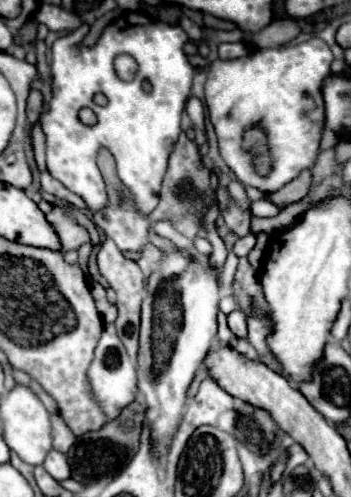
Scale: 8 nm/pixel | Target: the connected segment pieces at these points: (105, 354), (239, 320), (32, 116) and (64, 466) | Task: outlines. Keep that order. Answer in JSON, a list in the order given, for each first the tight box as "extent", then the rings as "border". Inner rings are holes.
[{"extent":[88,324,136,420],"border":[[[106,324],[104,326],[102,338],[100,338],[100,342],[96,346],[96,352],[94,352],[94,362],[92,362],[90,370],[88,370],[88,380],[92,384],[92,392],[98,398],[102,410],[112,420],[118,418],[120,410],[124,406],[128,406],[136,398],[136,366],[130,360],[124,344],[120,342],[114,324]]]},{"extent":[228,310,246,338],"border":[[[240,310],[228,314],[228,326],[238,338],[246,338],[246,316]]]},{"extent":[26,90,42,126],"border":[[[30,90],[30,96],[28,96],[28,108],[26,108],[26,114],[28,114],[28,124],[34,126],[38,122],[38,116],[42,112],[42,96],[38,90]]]},{"extent":[44,450,70,480],"border":[[[50,450],[48,452],[48,456],[44,460],[44,468],[56,480],[66,480],[70,476],[70,466],[68,466],[66,454],[62,454],[58,450]]]}]

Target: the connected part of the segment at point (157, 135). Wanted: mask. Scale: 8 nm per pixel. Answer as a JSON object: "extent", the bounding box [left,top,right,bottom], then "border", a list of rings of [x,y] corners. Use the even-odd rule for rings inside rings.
{"extent":[40,12,194,212],"border":[[[128,12],[120,18],[116,18],[112,24],[108,24],[98,42],[94,46],[84,46],[82,40],[88,34],[88,24],[82,24],[80,28],[72,30],[68,36],[60,36],[52,44],[52,98],[48,108],[40,116],[40,128],[46,134],[46,164],[48,172],[60,180],[68,190],[82,196],[90,210],[100,210],[106,204],[106,186],[102,180],[102,174],[96,166],[96,154],[98,148],[108,148],[116,160],[118,178],[134,190],[136,202],[142,202],[142,212],[152,212],[158,206],[158,192],[162,176],[168,168],[168,156],[180,136],[180,118],[186,106],[186,100],[190,96],[192,78],[194,78],[194,66],[188,62],[184,54],[184,44],[188,42],[186,32],[176,24],[166,24],[160,20],[152,20],[138,12]],[[118,54],[128,54],[136,60],[138,72],[132,82],[124,82],[114,72],[114,58]],[[96,92],[106,94],[108,104],[96,106],[92,102],[92,96]],[[82,108],[94,110],[98,122],[94,126],[86,126],[80,122],[78,112]]]}

